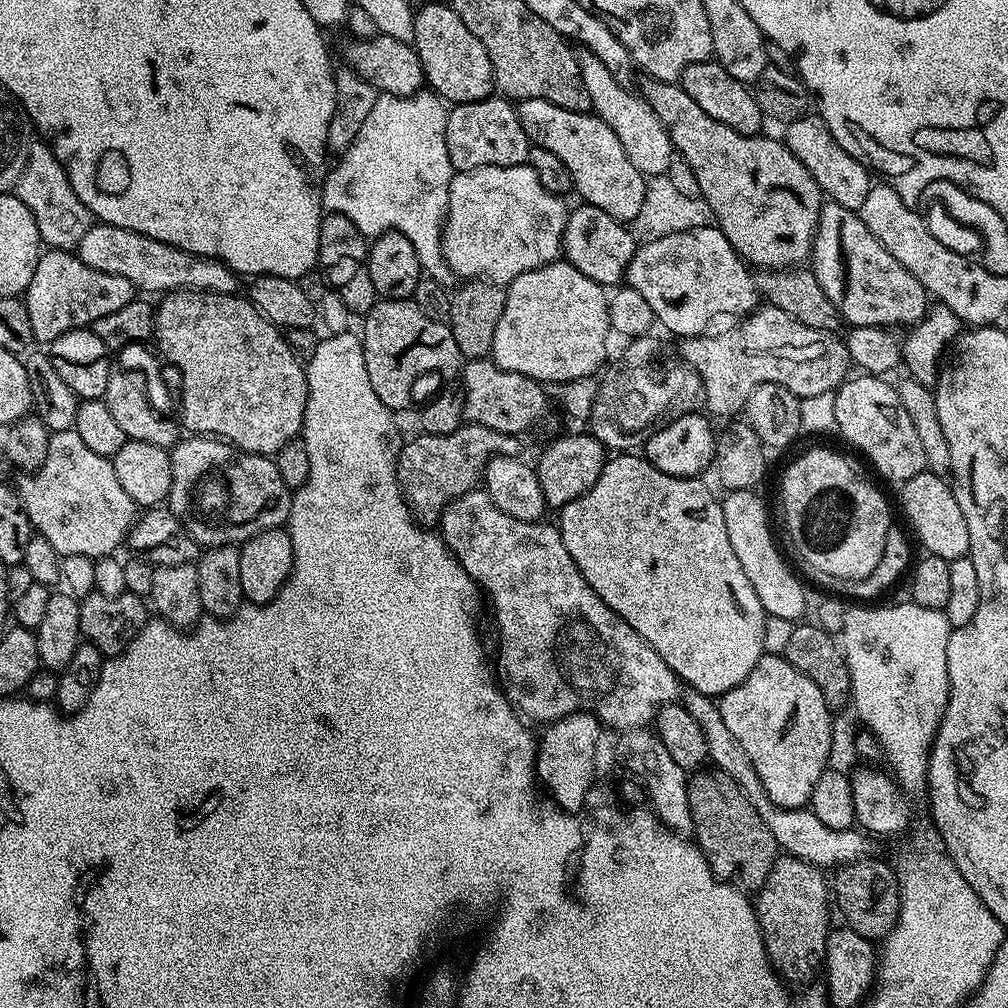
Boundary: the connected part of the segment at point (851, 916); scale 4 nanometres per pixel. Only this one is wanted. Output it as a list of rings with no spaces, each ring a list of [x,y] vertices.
[[[865,858],[853,864],[842,864],[835,869],[834,900],[840,903],[840,912],[859,936],[873,942],[883,941],[892,933],[900,914],[900,877],[897,869],[880,860]]]

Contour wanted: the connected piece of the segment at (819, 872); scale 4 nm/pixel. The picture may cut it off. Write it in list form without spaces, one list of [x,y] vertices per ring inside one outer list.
[[[787,854],[779,855],[754,900],[768,960],[785,983],[810,981],[824,961],[830,922],[830,884],[823,869]]]

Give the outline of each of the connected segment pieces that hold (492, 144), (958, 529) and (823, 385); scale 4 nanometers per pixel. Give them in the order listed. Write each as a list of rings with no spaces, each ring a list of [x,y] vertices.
[[[500,94],[478,102],[457,104],[448,113],[446,149],[456,172],[469,172],[478,166],[518,166],[528,163],[529,143],[522,122],[518,122],[516,104]]]
[[[927,470],[919,472],[918,475],[916,475],[914,478],[910,478],[909,480],[903,481],[899,485],[900,488],[900,508],[902,511],[904,511],[904,516],[906,519],[908,519],[907,527],[911,529],[911,531],[914,533],[916,531],[915,539],[918,541],[920,539],[920,544],[922,547],[924,547],[923,551],[925,553],[937,556],[938,558],[942,558],[943,560],[947,560],[949,562],[956,560],[960,556],[967,556],[970,552],[970,530],[966,530],[966,518],[962,518],[962,509],[958,506],[958,498],[954,498],[954,494],[952,493],[952,486],[951,483],[943,475],[937,474],[935,472],[929,472]]]
[[[760,306],[757,307],[756,311],[748,313],[747,316],[743,317],[739,322],[733,323],[736,324],[733,328],[728,328],[725,332],[720,332],[717,336],[712,336],[713,334],[701,334],[699,336],[689,336],[687,338],[681,339],[680,344],[680,353],[678,353],[679,359],[683,363],[696,369],[696,373],[700,375],[700,383],[702,385],[702,400],[708,403],[708,408],[716,416],[728,416],[724,418],[732,418],[732,416],[743,409],[745,402],[750,398],[750,394],[754,394],[754,390],[758,386],[763,384],[781,384],[786,386],[786,390],[790,390],[795,394],[797,398],[803,398],[805,396],[823,394],[826,391],[833,391],[840,387],[844,383],[846,377],[849,375],[848,368],[850,369],[850,361],[848,358],[848,346],[843,339],[839,340],[839,335],[823,331],[818,328],[811,328],[806,326],[802,322],[798,322],[790,314],[786,314],[782,310],[771,306]]]

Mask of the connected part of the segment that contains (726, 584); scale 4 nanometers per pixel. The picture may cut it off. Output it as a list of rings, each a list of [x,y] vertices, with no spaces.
[[[616,454],[607,461],[598,474],[598,482],[594,486],[582,493],[580,497],[574,498],[564,508],[559,509],[558,527],[562,542],[566,542],[566,550],[570,550],[570,558],[578,566],[582,578],[610,606],[612,612],[616,612],[627,622],[638,635],[643,638],[651,648],[670,666],[672,673],[680,677],[681,681],[691,691],[701,692],[713,698],[719,698],[734,686],[738,686],[754,670],[754,662],[758,662],[760,656],[765,655],[763,648],[763,628],[766,613],[762,602],[758,602],[758,594],[754,594],[754,586],[750,586],[750,578],[742,574],[742,562],[738,562],[734,555],[734,549],[730,546],[730,538],[726,535],[726,518],[722,518],[722,503],[703,484],[703,479],[690,477],[672,477],[663,473],[645,459],[643,455],[637,454]]]

